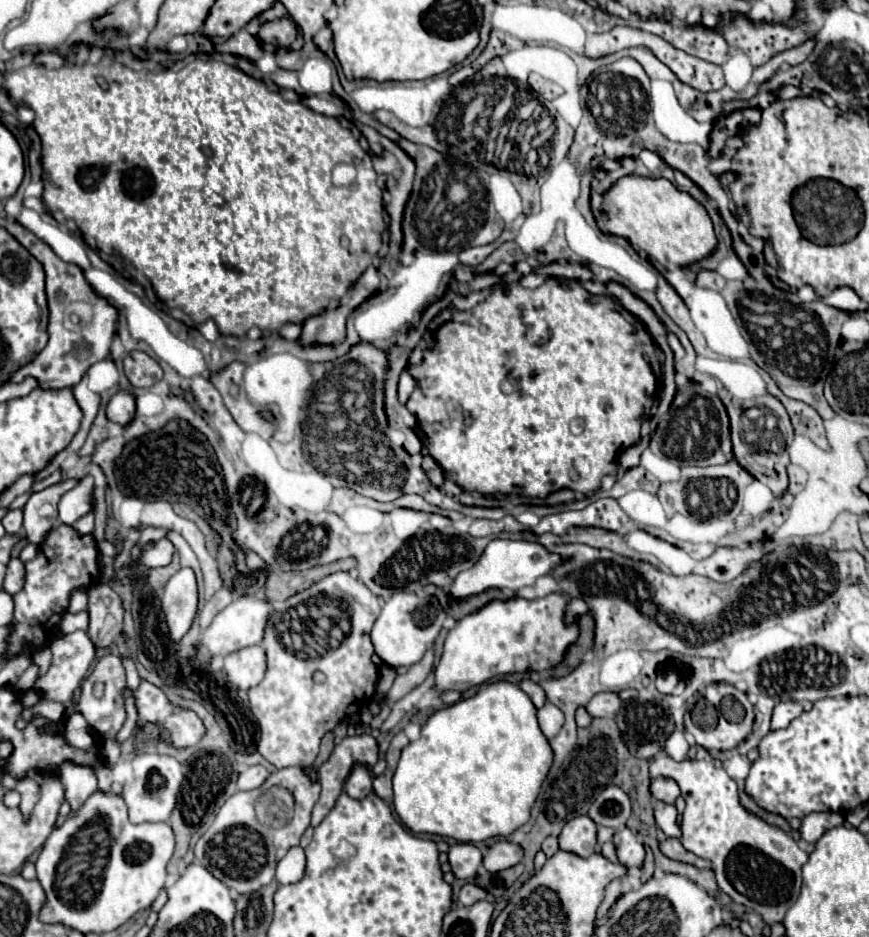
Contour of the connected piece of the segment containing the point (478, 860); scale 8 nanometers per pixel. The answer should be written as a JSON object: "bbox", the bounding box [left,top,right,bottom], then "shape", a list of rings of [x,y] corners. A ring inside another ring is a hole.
{"bbox":[449,843,482,879],"shape":[[[457,843],[449,849],[451,871],[459,879],[469,879],[476,875],[482,865],[482,860],[481,851],[471,843]]]}

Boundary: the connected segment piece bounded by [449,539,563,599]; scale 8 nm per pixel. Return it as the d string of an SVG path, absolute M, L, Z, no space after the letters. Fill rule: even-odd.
M493 539L483 555L479 557L479 561L459 573L459 577L453 581L449 595L459 599L459 597L469 597L475 593L481 593L489 587L495 589L509 589L509 591L519 591L525 585L533 585L539 577L543 575L551 575L553 569L557 565L561 565L563 559L557 553L551 553L547 547L543 547L541 543L533 543L533 541L511 541L511 539Z

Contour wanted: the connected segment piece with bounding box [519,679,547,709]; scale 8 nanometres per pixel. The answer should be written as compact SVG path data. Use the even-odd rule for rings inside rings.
M523 679L521 681L521 685L519 685L529 697L531 697L531 701L535 703L535 707L539 709L539 707L543 707L545 705L545 701L547 701L547 697L545 697L545 691L537 685L537 683L533 683L533 681L529 681L529 679Z

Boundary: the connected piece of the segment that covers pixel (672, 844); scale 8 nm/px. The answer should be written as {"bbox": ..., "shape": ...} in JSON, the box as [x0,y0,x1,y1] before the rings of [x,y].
{"bbox":[661,839,711,869],"shape":[[[665,839],[661,843],[661,851],[669,857],[669,859],[675,859],[675,861],[683,861],[683,863],[689,863],[689,865],[695,865],[699,869],[711,869],[711,861],[707,859],[701,859],[701,857],[695,857],[691,851],[687,851],[679,839]]]}

